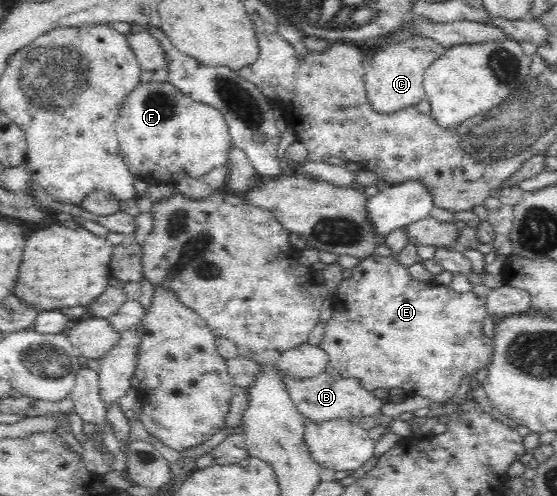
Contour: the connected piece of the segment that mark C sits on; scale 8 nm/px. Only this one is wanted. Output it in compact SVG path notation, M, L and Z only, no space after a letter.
M414 36L402 40L400 43L390 43L377 51L373 58L368 59L364 73L367 100L370 102L372 109L378 113L396 113L396 111L402 111L402 109L406 109L406 107L418 105L418 103L425 98L423 75L426 69L428 69L436 59L442 57L442 55L446 53L446 50L444 46L438 44L436 40L432 40L430 37Z

